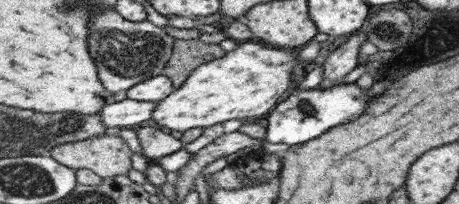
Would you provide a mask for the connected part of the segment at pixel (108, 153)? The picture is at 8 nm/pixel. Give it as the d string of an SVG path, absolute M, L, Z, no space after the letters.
M119 135L98 136L56 146L50 156L76 170L93 170L103 179L126 176L132 170L132 150Z

